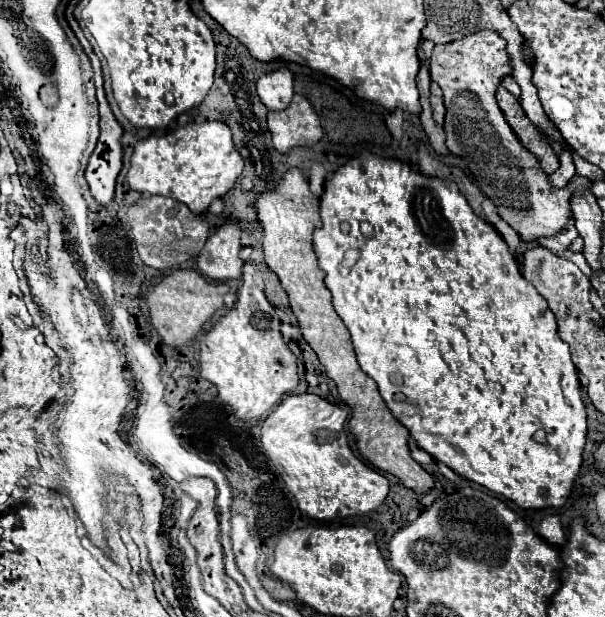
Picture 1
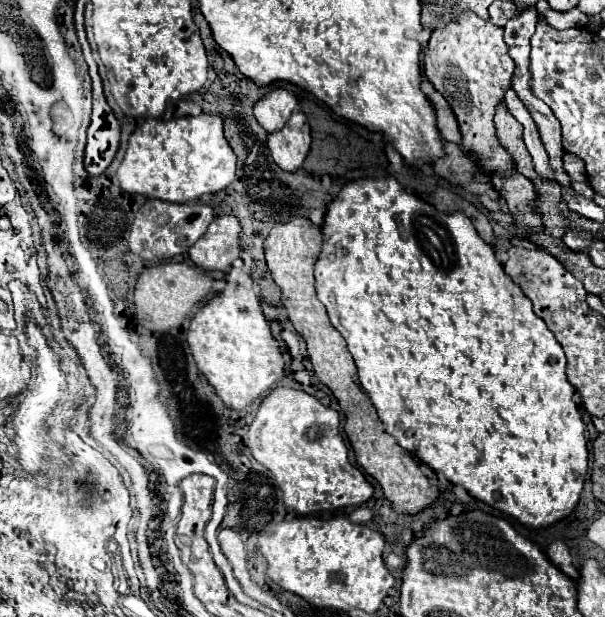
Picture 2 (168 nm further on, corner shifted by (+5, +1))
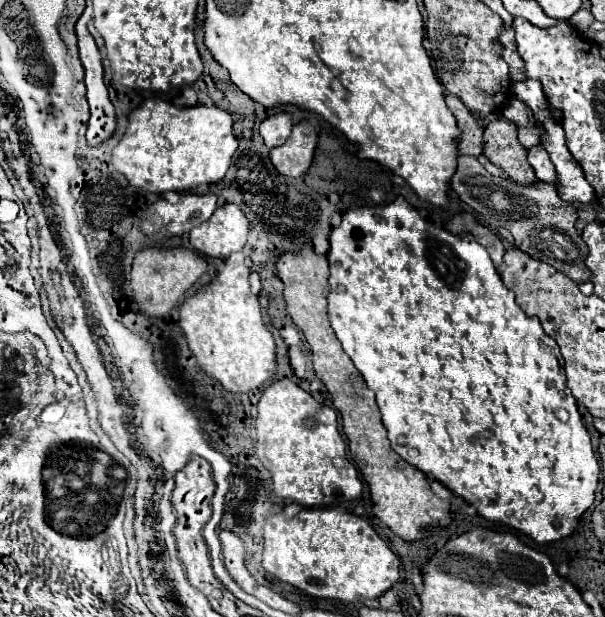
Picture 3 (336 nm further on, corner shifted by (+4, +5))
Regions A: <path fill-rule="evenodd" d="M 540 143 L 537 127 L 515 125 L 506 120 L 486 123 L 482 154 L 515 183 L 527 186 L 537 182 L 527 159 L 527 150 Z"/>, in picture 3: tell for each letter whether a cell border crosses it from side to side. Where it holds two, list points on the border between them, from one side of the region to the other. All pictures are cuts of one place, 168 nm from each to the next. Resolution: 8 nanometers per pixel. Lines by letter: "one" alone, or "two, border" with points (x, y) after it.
A: two, border (516, 125), (516, 138), (527, 149)

